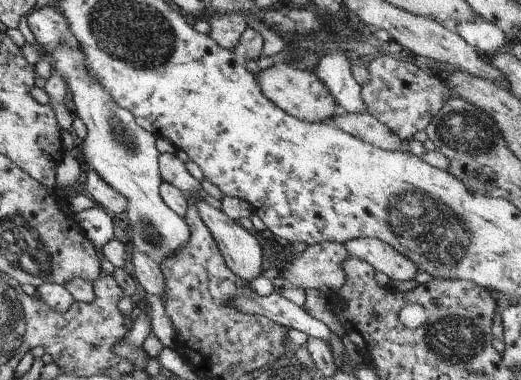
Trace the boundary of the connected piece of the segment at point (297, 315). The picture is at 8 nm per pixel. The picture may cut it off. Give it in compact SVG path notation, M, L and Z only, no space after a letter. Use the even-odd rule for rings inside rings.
M276 289L267 296L251 292L245 296L233 297L232 308L244 315L264 316L283 329L294 328L308 337L323 339L325 342L331 334L325 324L285 299Z

